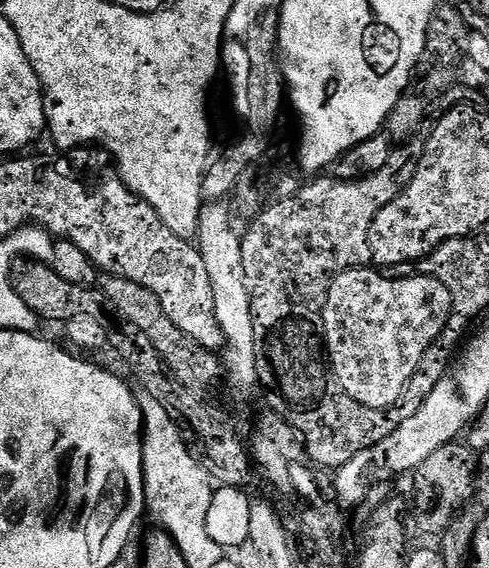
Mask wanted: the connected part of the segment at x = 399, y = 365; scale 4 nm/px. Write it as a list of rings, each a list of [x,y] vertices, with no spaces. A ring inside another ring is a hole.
[[[371,268],[341,273],[329,285],[323,308],[323,344],[338,389],[376,410],[400,403],[423,353],[448,329],[454,314],[451,292],[434,276],[385,276]]]

